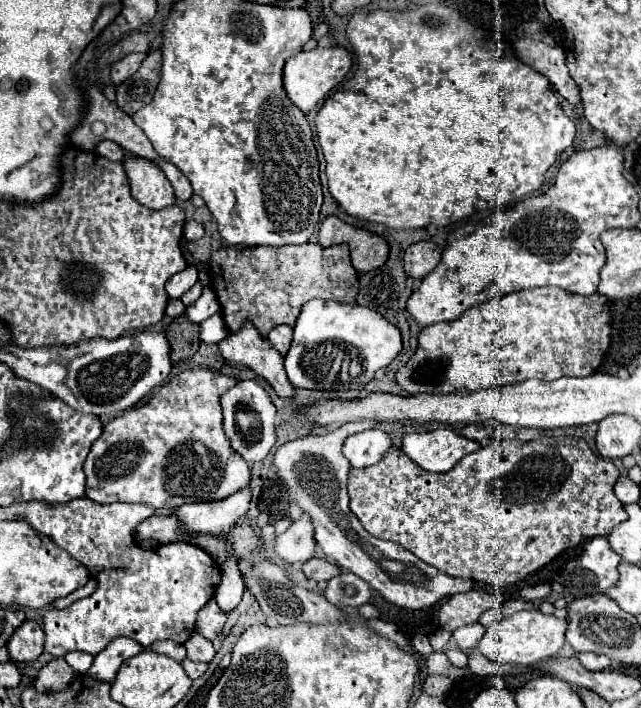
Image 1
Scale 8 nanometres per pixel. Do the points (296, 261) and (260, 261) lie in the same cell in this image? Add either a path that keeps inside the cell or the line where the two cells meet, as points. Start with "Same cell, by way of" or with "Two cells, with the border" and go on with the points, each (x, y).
Same cell, by way of (281, 274)

